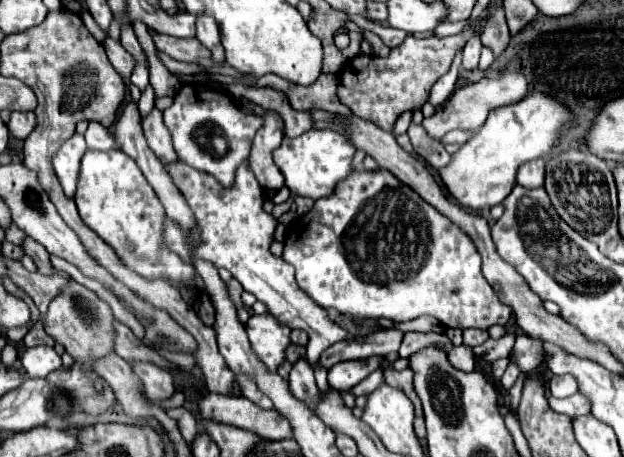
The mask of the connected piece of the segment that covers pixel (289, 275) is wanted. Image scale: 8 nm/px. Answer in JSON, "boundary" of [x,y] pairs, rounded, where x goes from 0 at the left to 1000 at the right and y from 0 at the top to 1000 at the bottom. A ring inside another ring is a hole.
{"boundary":[[[282,348],[279,357],[269,357],[266,374],[272,379],[285,418],[301,440],[314,479],[314,497],[321,505],[321,527],[301,532],[292,497],[272,475],[266,475],[263,479],[266,540],[301,575],[314,567],[327,567],[327,571],[337,571],[346,589],[353,584],[365,589],[372,606],[388,619],[391,637],[401,637],[413,659],[429,667],[429,681],[439,694],[452,698],[452,707],[458,711],[468,711],[471,720],[490,724],[497,737],[490,755],[490,768],[494,768],[490,781],[503,803],[508,845],[514,856],[527,853],[530,847],[524,834],[524,810],[510,799],[510,777],[514,777],[516,768],[526,764],[529,755],[551,746],[558,737],[558,724],[538,711],[513,667],[503,667],[503,659],[497,659],[497,650],[490,650],[490,641],[478,632],[478,619],[471,611],[471,584],[458,580],[458,571],[433,554],[433,532],[439,523],[439,501],[446,492],[446,479],[429,470],[420,457],[423,414],[410,396],[410,383],[404,379],[401,357],[391,352],[381,365],[372,409],[356,409],[340,383],[304,370],[304,361],[292,357],[288,348]]]}

